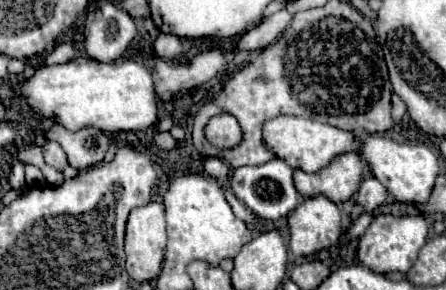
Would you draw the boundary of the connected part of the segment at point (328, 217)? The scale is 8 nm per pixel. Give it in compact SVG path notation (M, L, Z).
M306 198L288 214L290 250L296 256L310 256L338 242L342 232L342 214L338 206L324 198Z

